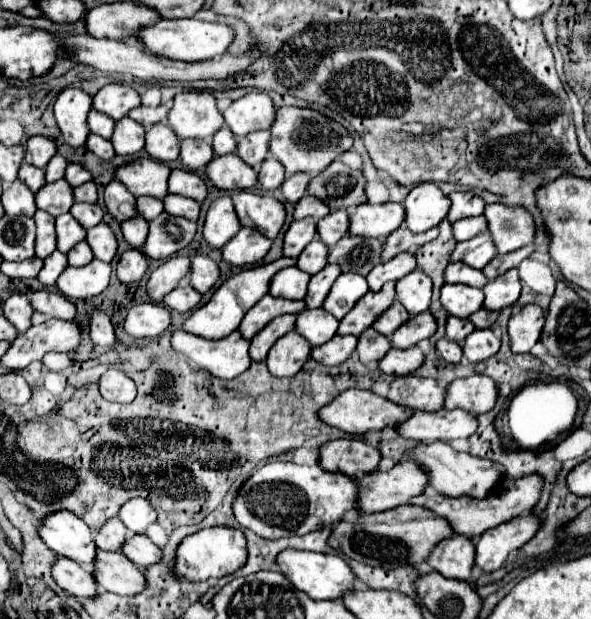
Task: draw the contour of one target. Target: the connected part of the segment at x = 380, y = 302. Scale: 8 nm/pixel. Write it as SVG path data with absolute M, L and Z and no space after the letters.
M385 283L377 293L369 291L367 295L363 295L363 299L359 299L359 303L341 319L339 325L339 335L355 335L359 337L365 329L369 329L375 319L379 319L379 315L383 311L387 311L387 307L391 307L391 303L395 301L395 283Z

